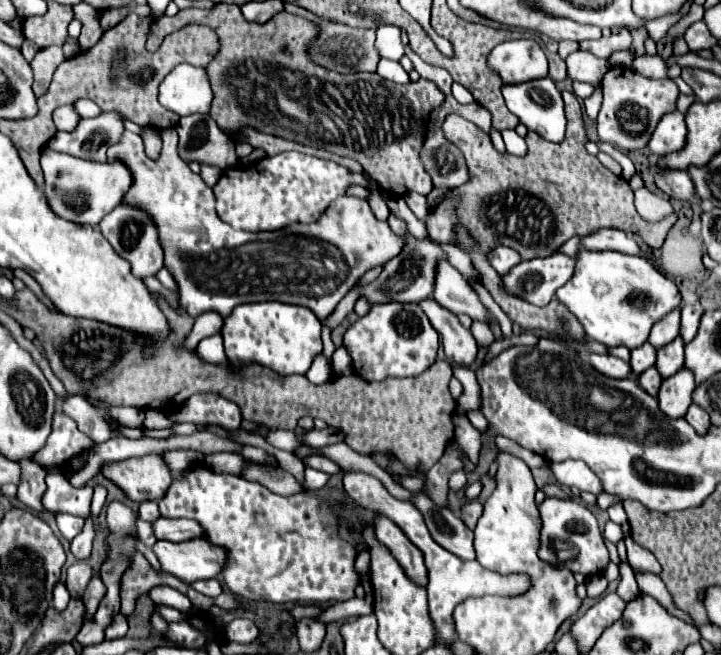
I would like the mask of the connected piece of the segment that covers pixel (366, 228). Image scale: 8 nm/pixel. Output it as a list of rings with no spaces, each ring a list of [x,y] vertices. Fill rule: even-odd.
[[[175,128],[163,130],[163,152],[161,152],[161,158],[159,158],[159,160],[149,160],[149,158],[145,156],[141,136],[133,134],[133,132],[125,132],[123,138],[121,138],[121,142],[119,142],[117,146],[111,146],[111,148],[109,148],[107,156],[109,156],[109,158],[119,158],[119,160],[123,160],[123,162],[131,168],[131,172],[133,172],[133,186],[129,188],[125,200],[127,200],[131,206],[143,208],[145,212],[149,212],[149,214],[155,218],[155,224],[157,224],[159,236],[161,236],[161,244],[163,244],[163,250],[165,250],[165,266],[171,270],[171,274],[175,276],[175,280],[177,280],[177,284],[179,284],[179,304],[181,304],[193,318],[199,316],[199,314],[203,314],[203,312],[207,312],[207,310],[215,310],[215,312],[223,314],[223,318],[225,318],[225,316],[231,314],[231,310],[233,310],[235,306],[239,306],[239,304],[245,304],[245,302],[277,300],[277,302],[287,302],[287,304],[295,304],[295,302],[323,302],[323,304],[299,304],[299,306],[311,308],[311,310],[317,314],[317,318],[323,320],[323,318],[327,318],[327,316],[335,310],[335,306],[339,304],[339,300],[351,290],[351,284],[355,284],[367,270],[371,270],[371,268],[375,268],[375,266],[381,266],[381,264],[389,262],[393,256],[397,256],[397,254],[403,250],[403,244],[405,244],[403,238],[399,238],[397,234],[393,234],[393,230],[389,228],[387,222],[381,222],[381,220],[375,218],[375,214],[371,212],[369,202],[365,202],[365,200],[361,200],[361,198],[353,198],[353,196],[341,196],[341,198],[337,198],[337,200],[329,206],[329,210],[323,214],[323,218],[319,218],[315,224],[293,224],[293,226],[287,226],[287,228],[277,230],[277,232],[257,232],[257,234],[243,232],[243,230],[235,230],[235,228],[223,224],[221,218],[217,216],[217,210],[215,210],[215,194],[213,194],[213,190],[201,180],[199,174],[193,174],[193,172],[189,170],[189,166],[179,158],[179,154],[177,154],[177,134],[175,134]]]

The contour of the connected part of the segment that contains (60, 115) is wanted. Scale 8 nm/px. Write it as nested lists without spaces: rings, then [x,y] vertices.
[[[67,104],[67,106],[61,106],[61,108],[55,110],[55,114],[53,114],[53,122],[55,122],[57,130],[71,132],[71,130],[77,126],[79,116],[77,116],[77,112],[73,110],[73,106]]]

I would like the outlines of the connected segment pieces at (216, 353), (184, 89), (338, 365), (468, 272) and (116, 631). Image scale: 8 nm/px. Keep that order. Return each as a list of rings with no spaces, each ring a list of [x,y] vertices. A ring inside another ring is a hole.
[[[220,333],[205,338],[203,342],[199,342],[197,352],[207,362],[225,362],[227,360],[225,358],[225,350],[223,350],[223,338]]]
[[[179,64],[161,82],[159,102],[179,116],[207,114],[213,102],[207,70],[191,64]]]
[[[339,346],[335,352],[333,352],[333,370],[335,374],[353,374],[351,370],[351,354],[347,354],[347,348],[345,346]]]
[[[443,246],[445,248],[445,252],[449,254],[449,262],[463,274],[463,276],[467,276],[467,278],[471,278],[471,280],[475,280],[475,282],[481,282],[481,278],[479,278],[479,272],[471,266],[471,258],[467,256],[467,254],[463,254],[459,248],[455,248],[455,246]]]
[[[116,614],[111,624],[105,629],[105,639],[121,638],[126,635],[128,629],[127,618],[123,614]]]

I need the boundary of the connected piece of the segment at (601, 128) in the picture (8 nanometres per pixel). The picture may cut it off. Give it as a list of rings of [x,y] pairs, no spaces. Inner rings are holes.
[[[611,66],[601,80],[603,106],[597,118],[597,132],[603,142],[623,150],[643,150],[663,114],[677,110],[679,88],[673,80],[651,80],[629,66]]]

